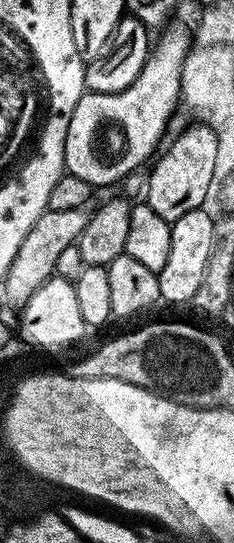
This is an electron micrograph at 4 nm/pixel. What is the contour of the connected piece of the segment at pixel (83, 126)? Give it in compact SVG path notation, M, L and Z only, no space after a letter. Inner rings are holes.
M169 23L159 33L160 41L157 44L155 41L148 61L142 66L142 74L134 78L126 90L80 97L66 130L64 166L67 175L83 178L93 186L116 184L123 176L130 175L135 168L142 167L144 163L147 165L153 159L154 153L161 147L160 139L172 120L172 111L176 103L177 106L181 103L180 75L194 44L189 29L187 32L176 23Z

